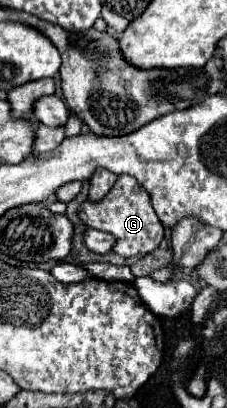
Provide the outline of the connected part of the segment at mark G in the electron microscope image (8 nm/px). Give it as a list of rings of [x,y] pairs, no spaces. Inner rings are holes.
[[[118,175],[114,187],[108,191],[108,195],[100,203],[80,203],[78,205],[78,217],[86,227],[106,231],[114,235],[116,243],[112,251],[120,257],[134,257],[134,255],[148,255],[152,253],[160,241],[164,239],[164,227],[160,225],[160,219],[156,217],[150,197],[144,187],[132,177],[132,175]]]

